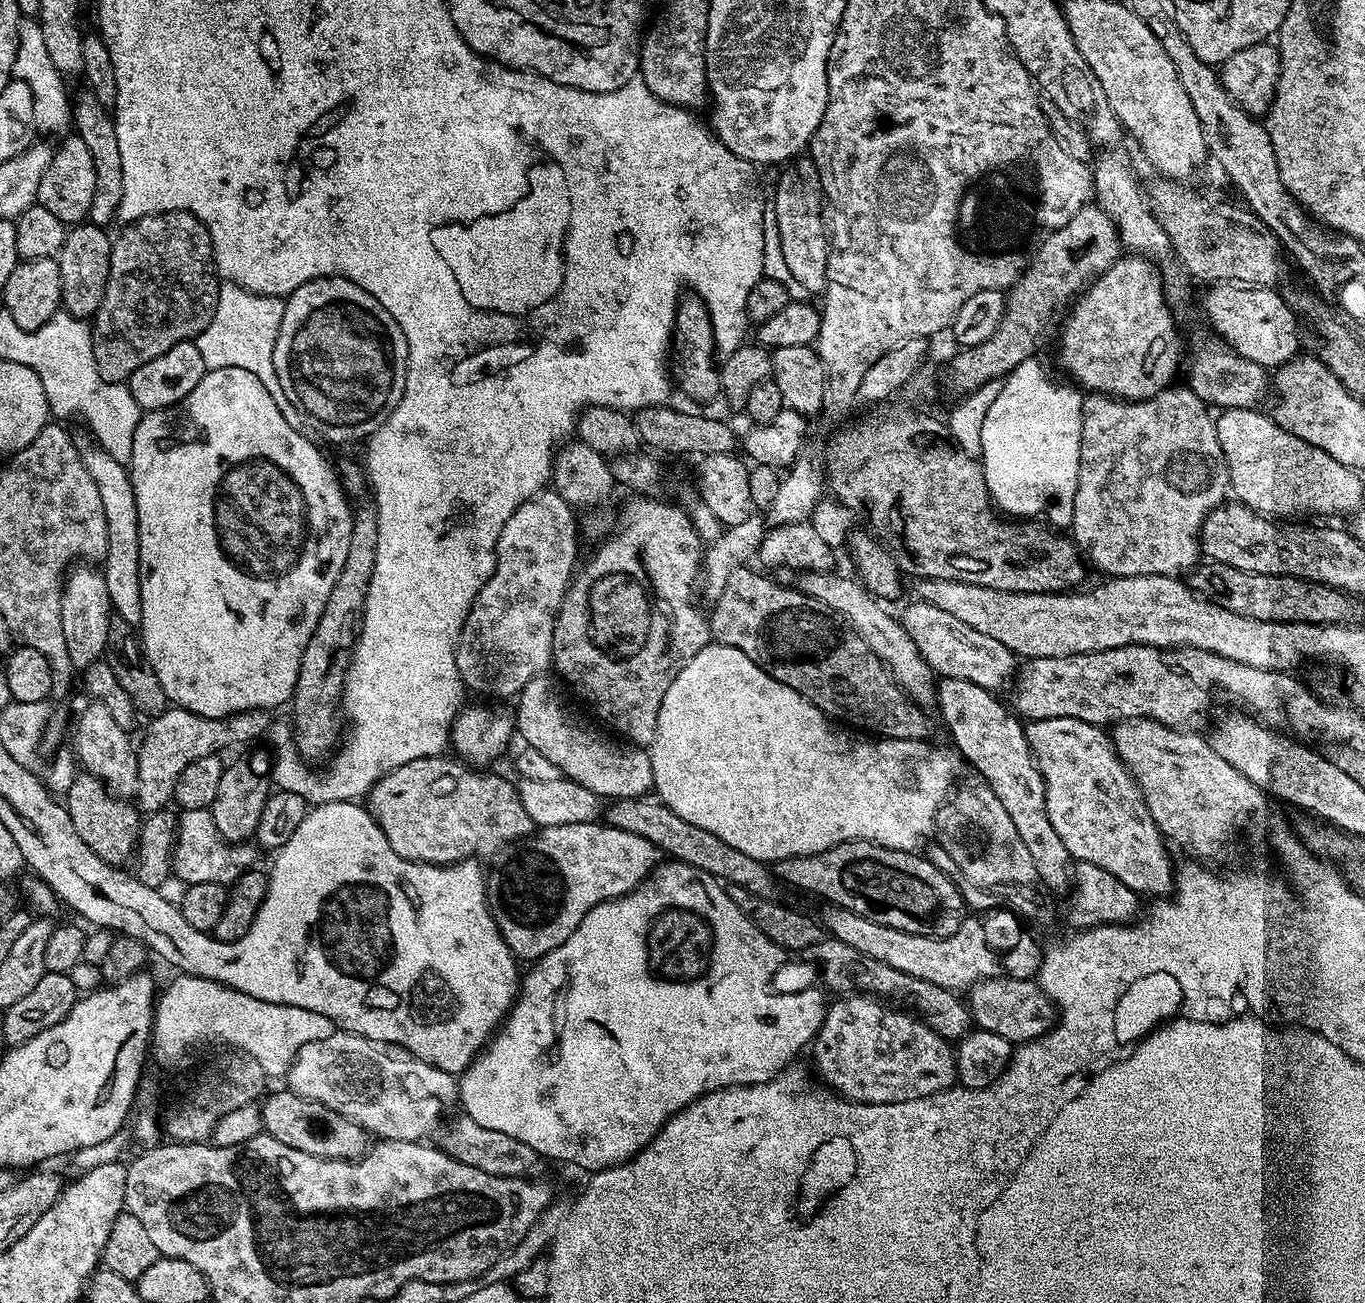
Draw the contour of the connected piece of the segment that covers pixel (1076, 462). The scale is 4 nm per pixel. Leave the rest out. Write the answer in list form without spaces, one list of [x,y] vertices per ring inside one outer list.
[[[1033,358],[1022,362],[1022,366],[1004,377],[997,398],[990,403],[982,420],[978,459],[984,467],[984,481],[991,503],[1001,513],[1012,518],[1043,518],[1053,529],[1064,530],[1071,525],[1074,494],[1078,490],[1084,396],[1081,389],[1071,383],[1059,384],[1051,380],[1038,361]]]

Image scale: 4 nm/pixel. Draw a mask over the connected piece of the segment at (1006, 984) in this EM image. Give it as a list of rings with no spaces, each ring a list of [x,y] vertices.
[[[999,976],[980,980],[967,989],[966,1003],[977,1029],[990,1034],[1002,1034],[1002,1038],[1006,1038],[1014,1046],[1045,1036],[1058,1023],[1055,1004],[1040,989],[1035,979],[1019,980],[1013,976]]]

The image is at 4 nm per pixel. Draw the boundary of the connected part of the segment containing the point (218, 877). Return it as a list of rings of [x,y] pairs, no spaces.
[[[207,808],[202,810],[183,810],[179,813],[176,825],[176,847],[172,850],[172,870],[175,879],[184,880],[185,885],[197,884],[198,882],[218,882],[225,886],[231,885],[232,881],[247,872],[248,869],[257,867],[255,843],[245,842],[242,844],[230,844],[218,834],[218,826],[214,826],[214,818]]]

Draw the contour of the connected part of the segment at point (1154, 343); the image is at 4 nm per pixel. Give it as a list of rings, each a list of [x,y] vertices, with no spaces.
[[[1135,254],[1121,255],[1120,259],[1116,260],[1108,267],[1097,280],[1092,281],[1079,296],[1076,297],[1071,305],[1070,313],[1072,316],[1065,315],[1060,328],[1060,360],[1064,363],[1064,368],[1073,376],[1071,379],[1075,381],[1081,389],[1087,390],[1092,394],[1103,394],[1106,396],[1115,396],[1121,400],[1145,400],[1158,392],[1164,391],[1173,383],[1172,380],[1176,376],[1176,371],[1181,371],[1182,368],[1182,340],[1180,344],[1180,336],[1176,333],[1176,320],[1173,309],[1168,303],[1168,297],[1164,295],[1164,281],[1158,271],[1157,265],[1151,260],[1145,260],[1143,256]]]

